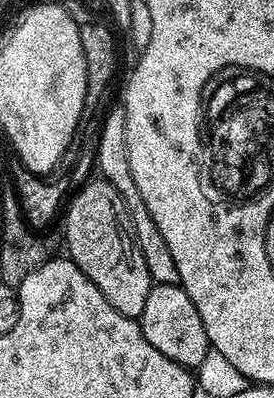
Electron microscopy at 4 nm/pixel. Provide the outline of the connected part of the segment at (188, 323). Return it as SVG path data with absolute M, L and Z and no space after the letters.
M154 284L148 294L148 302L144 302L144 310L140 317L142 333L164 358L172 358L180 366L197 370L200 362L212 351L208 342L208 333L204 330L204 322L200 322L200 313L192 306L192 298L182 289L181 284Z

